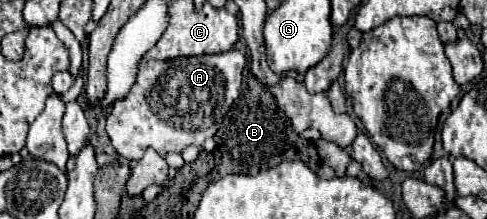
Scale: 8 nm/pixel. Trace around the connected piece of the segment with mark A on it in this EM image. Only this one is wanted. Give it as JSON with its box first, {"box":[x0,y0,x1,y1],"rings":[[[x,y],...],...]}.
{"box":[107,49,245,161],"rings":[[[237,49],[169,61],[143,59],[129,95],[115,103],[107,117],[107,135],[115,151],[123,159],[135,161],[141,159],[149,147],[159,155],[167,155],[169,151],[181,153],[189,145],[201,147],[207,137],[215,135],[219,123],[239,97],[243,67],[245,55]]]}

